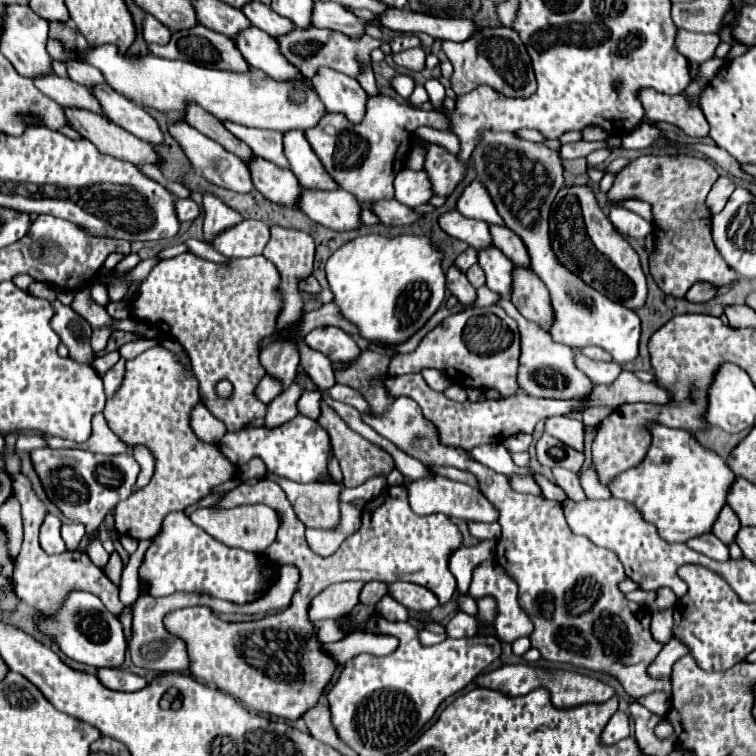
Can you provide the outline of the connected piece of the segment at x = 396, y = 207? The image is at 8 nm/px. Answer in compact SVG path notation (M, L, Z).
M391 199L391 201L379 201L375 205L371 205L371 209L377 213L377 217L381 219L381 223L385 225L397 225L397 227L403 227L403 225L411 225L415 223L417 219L421 219L423 215L413 211L411 207L407 205L401 205L397 199Z

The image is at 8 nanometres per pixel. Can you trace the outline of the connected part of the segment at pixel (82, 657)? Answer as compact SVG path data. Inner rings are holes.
M73 591L67 597L67 601L63 603L63 607L59 609L57 619L55 621L45 619L43 623L39 623L39 629L45 635L51 635L53 639L57 639L61 651L79 663L87 663L93 667L117 669L125 661L127 645L125 645L125 637L123 637L123 625L91 593Z

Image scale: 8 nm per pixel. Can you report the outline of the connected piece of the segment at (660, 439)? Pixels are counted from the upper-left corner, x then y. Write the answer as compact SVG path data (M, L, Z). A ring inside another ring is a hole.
M651 425L651 435L653 435L653 443L647 457L637 467L625 471L623 475L617 475L615 481L609 485L609 491L617 499L625 499L633 503L643 513L645 519L655 523L655 527L659 529L659 537L667 543L687 543L693 537L711 533L711 527L719 511L727 503L727 491L735 481L733 471L717 453L705 449L693 435L689 435L683 429Z

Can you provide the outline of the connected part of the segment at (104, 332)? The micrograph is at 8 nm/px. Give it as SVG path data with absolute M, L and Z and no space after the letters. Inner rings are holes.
M95 329L93 331L93 337L91 337L91 345L95 351L103 351L105 345L107 345L107 339L109 339L111 331L109 329Z

